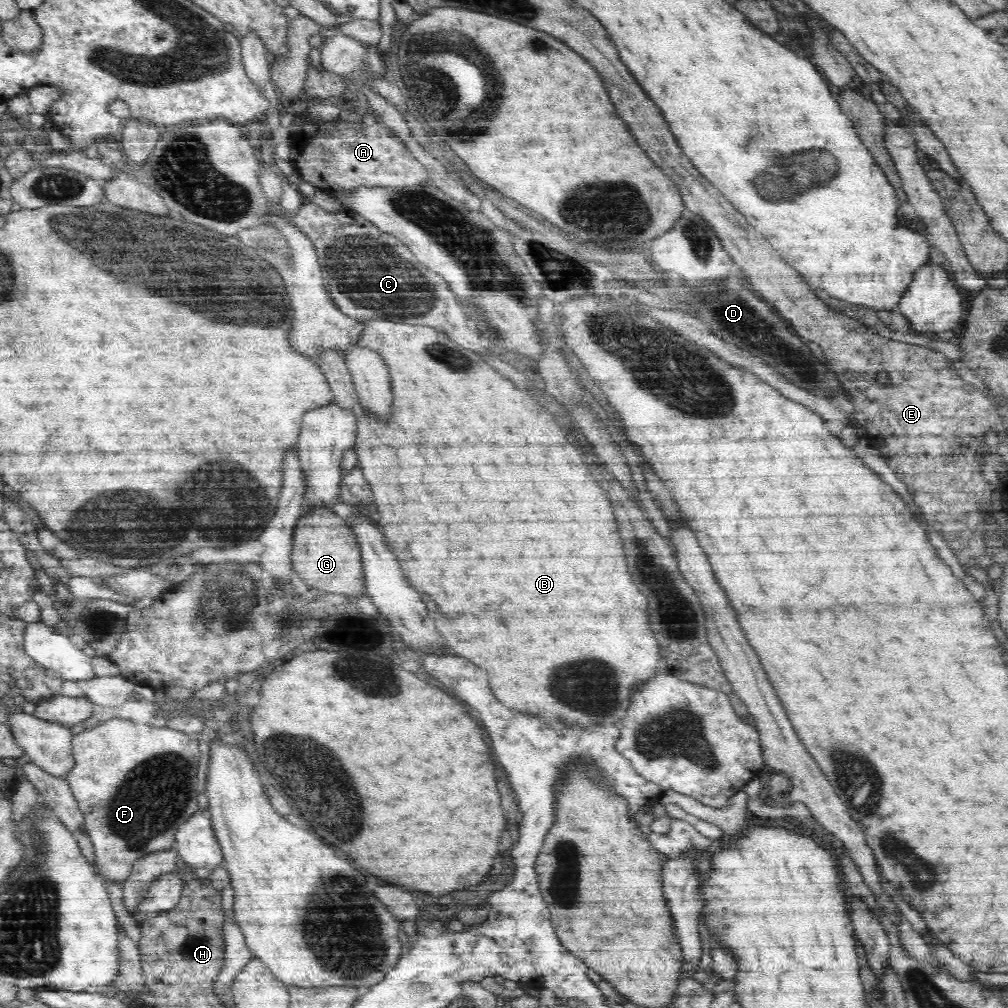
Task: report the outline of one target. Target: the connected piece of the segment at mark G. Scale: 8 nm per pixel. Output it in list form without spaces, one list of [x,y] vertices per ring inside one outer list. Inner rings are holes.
[[[314,504],[300,512],[292,528],[290,563],[307,587],[321,592],[360,599],[365,590],[365,580],[354,531],[344,518],[326,504]]]

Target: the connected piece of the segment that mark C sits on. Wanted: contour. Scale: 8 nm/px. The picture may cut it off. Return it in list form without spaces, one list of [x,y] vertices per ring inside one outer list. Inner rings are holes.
[[[305,199],[298,211],[290,215],[294,224],[315,243],[325,289],[344,314],[357,321],[390,318],[392,322],[436,327],[464,348],[480,354],[495,352],[472,327],[448,283],[427,269],[399,238],[380,230],[349,207],[329,212]]]

